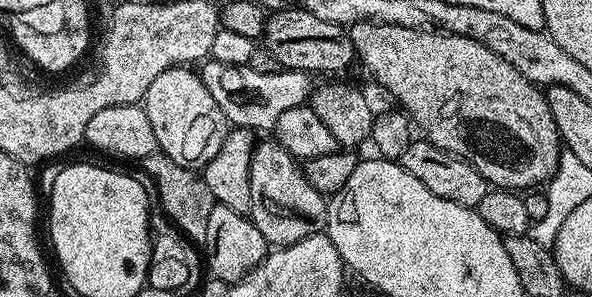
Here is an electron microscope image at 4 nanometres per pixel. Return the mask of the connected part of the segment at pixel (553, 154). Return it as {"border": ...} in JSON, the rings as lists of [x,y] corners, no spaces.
{"border":[[[355,23],[349,34],[358,62],[363,62],[368,73],[400,103],[396,104],[418,130],[423,130],[420,132],[427,142],[472,163],[495,189],[535,189],[551,178],[559,164],[561,140],[553,113],[549,113],[547,96],[513,69],[505,57],[497,57],[493,49],[485,49],[469,37],[405,29],[401,25]]]}

